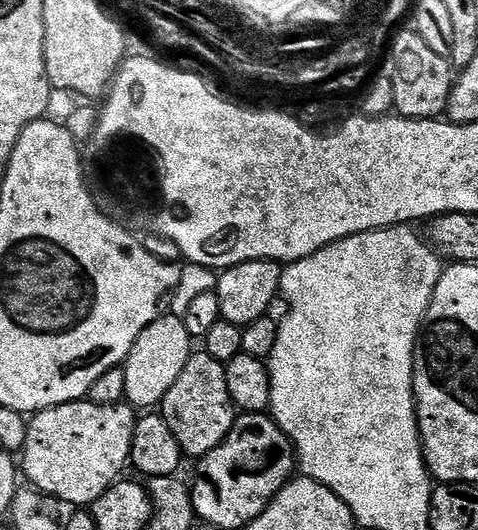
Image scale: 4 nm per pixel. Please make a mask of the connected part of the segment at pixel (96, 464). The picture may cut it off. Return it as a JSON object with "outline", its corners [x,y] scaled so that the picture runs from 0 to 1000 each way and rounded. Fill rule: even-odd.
{"outline":[[[167,755],[161,758],[138,758],[136,762],[113,766],[100,774],[79,775],[79,779],[75,779],[56,798],[56,821],[52,823],[52,838],[44,851],[44,862],[48,862],[48,872],[44,864],[44,887],[52,896],[54,908],[59,902],[59,906],[65,908],[59,911],[63,911],[71,923],[79,925],[88,932],[100,932],[111,940],[123,942],[128,949],[138,951],[142,957],[144,953],[157,955],[149,958],[188,957],[190,949],[205,943],[207,938],[211,938],[211,934],[215,934],[215,930],[238,913],[238,909],[251,908],[255,894],[249,892],[253,892],[262,883],[268,885],[274,868],[274,847],[278,845],[278,808],[282,806],[285,787],[285,768],[268,762],[264,757],[213,766],[211,762],[203,762],[188,755]]]}

